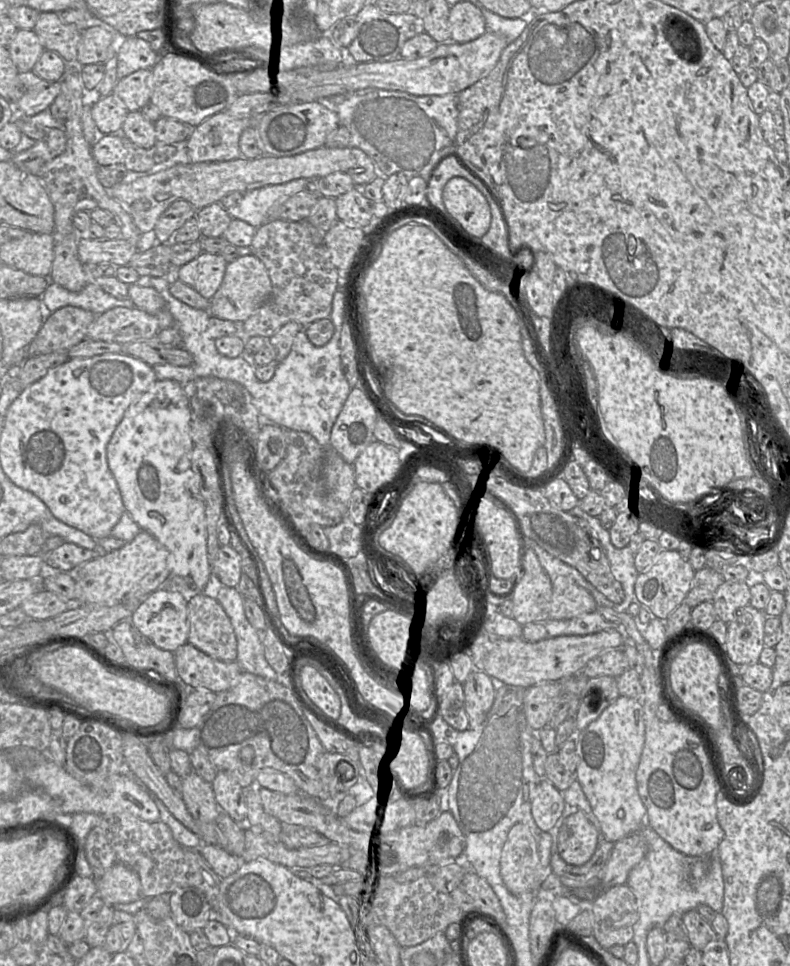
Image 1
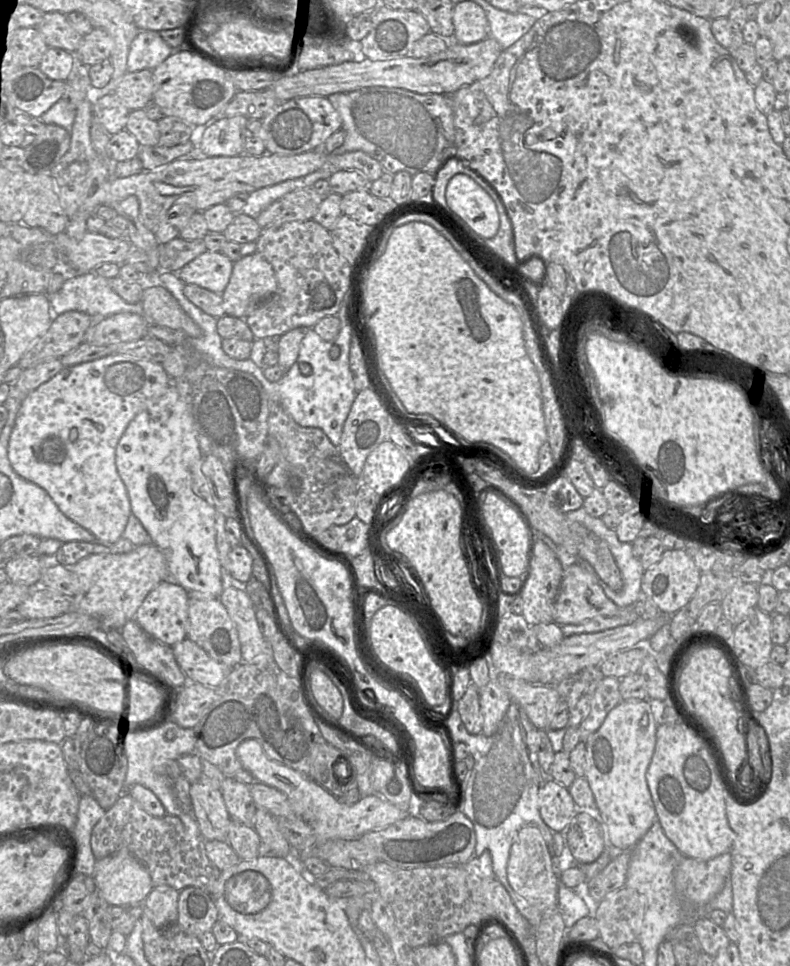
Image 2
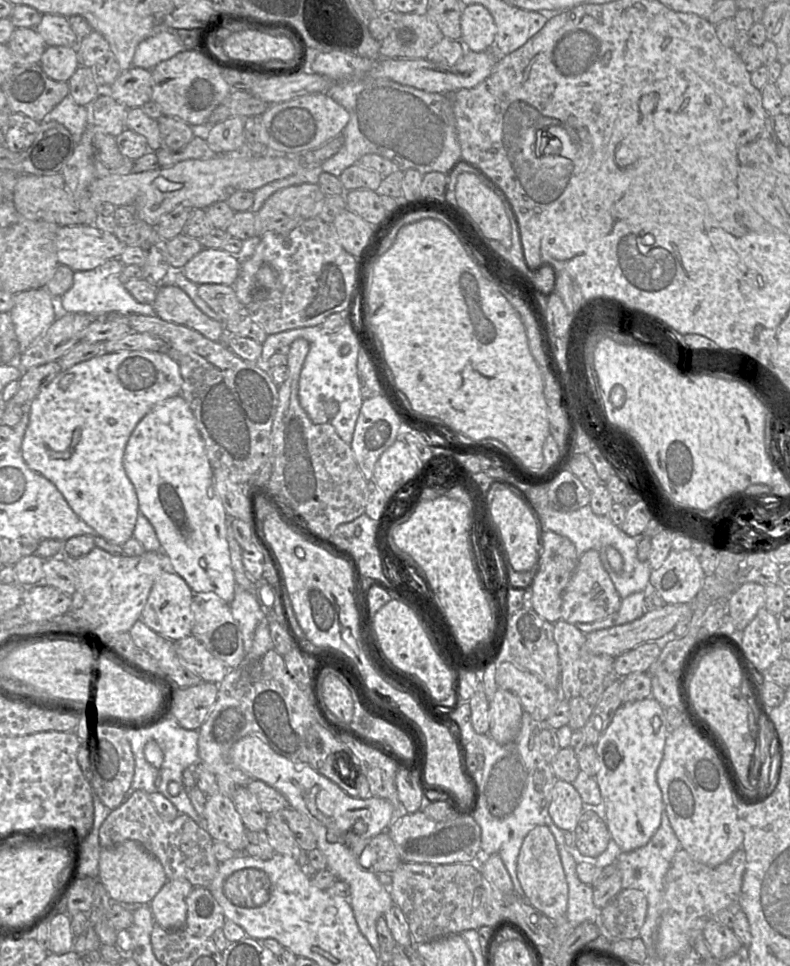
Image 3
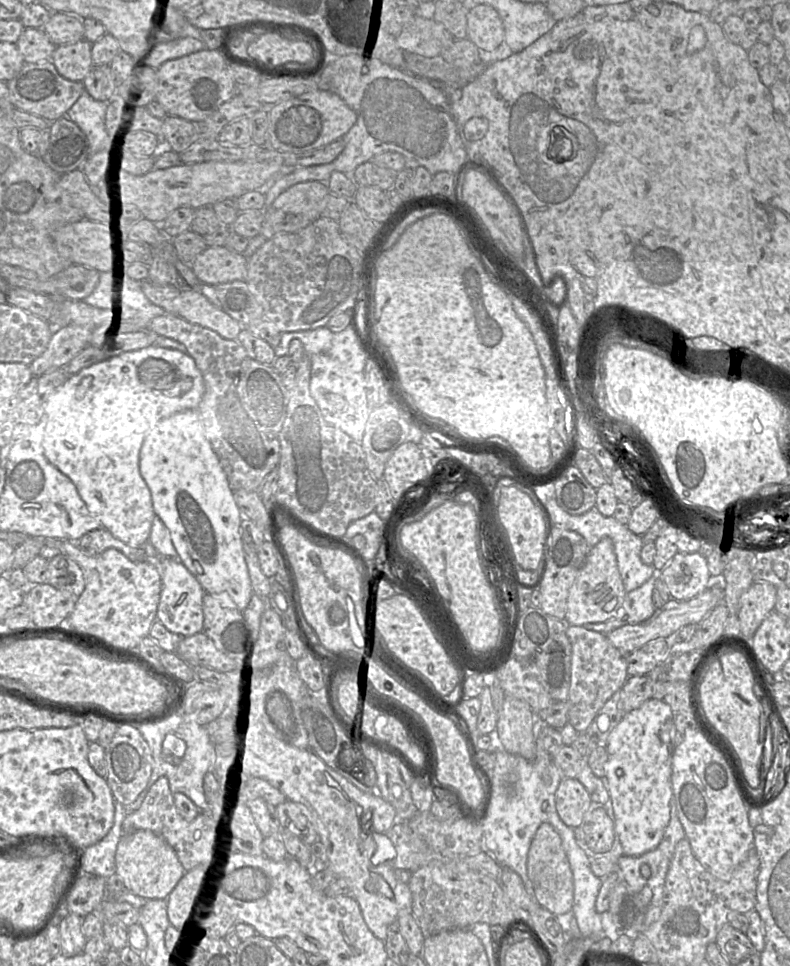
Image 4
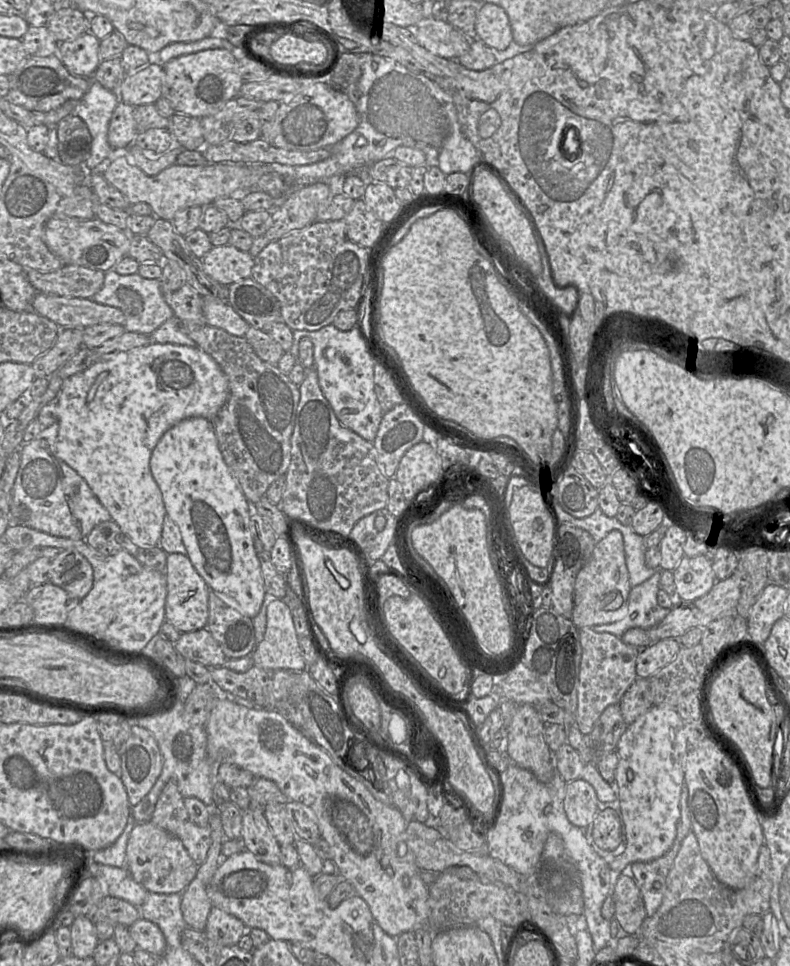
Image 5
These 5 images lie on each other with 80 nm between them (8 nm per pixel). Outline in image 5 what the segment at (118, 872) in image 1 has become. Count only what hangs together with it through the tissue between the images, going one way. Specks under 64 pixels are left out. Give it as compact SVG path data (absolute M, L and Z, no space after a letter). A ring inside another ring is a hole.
M148 821L136 824L131 831L126 847L126 868L147 891L174 894L186 889L195 878L199 866L177 836Z

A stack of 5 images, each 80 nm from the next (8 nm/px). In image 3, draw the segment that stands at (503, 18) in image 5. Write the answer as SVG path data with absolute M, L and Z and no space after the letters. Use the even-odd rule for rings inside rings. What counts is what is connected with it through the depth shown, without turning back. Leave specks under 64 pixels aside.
M481 4L463 8L461 14L461 41L467 50L488 51L495 39L496 25L490 11Z

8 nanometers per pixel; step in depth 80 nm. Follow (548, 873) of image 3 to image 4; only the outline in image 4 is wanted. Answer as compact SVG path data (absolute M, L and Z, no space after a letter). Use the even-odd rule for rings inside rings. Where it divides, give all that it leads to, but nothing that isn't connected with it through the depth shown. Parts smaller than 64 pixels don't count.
M542 823L533 837L527 856L527 875L531 883L531 893L540 905L555 915L572 910L574 899L572 871L560 836L549 823Z

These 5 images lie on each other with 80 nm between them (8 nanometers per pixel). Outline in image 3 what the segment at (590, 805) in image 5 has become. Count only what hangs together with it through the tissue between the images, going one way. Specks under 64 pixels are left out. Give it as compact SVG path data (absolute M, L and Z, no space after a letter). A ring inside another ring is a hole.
M557 780L551 790L548 812L554 824L565 832L573 832L583 812L584 803L572 783Z

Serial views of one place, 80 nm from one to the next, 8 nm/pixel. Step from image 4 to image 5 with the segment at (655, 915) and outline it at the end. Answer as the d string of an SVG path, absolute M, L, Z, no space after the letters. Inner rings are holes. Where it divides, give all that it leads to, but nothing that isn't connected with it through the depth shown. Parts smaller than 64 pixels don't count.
M683 780L680 818L677 822L676 838L671 848L663 856L653 861L638 861L631 863L621 873L635 879L642 892L647 917L653 916L662 905L666 891L667 876L673 866L682 840L690 831L691 823L687 814Z

